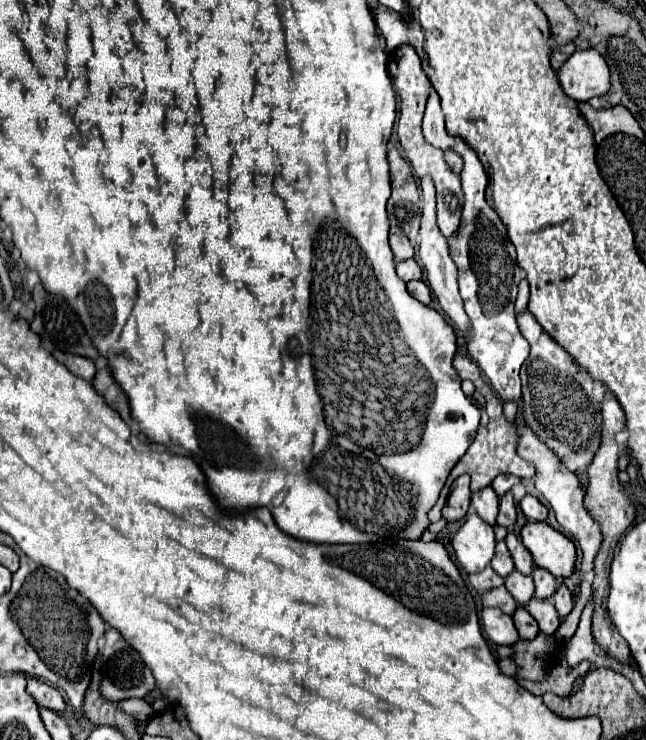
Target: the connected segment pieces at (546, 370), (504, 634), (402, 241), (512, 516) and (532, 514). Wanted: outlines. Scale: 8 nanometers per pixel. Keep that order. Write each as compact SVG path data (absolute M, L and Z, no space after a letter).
M528 309L516 315L516 323L520 333L530 343L530 357L522 367L522 399L526 421L570 471L584 471L596 455L602 429L600 405L592 395L594 381L588 371L572 363L574 359L568 357L568 353L542 331Z
M484 609L482 611L482 623L484 631L490 641L496 645L512 645L518 639L518 631L514 627L514 621L510 615L502 613L500 609Z
M400 227L390 229L390 247L394 251L396 261L406 261L406 259L414 257L414 247L410 245L404 231L400 231Z
M506 493L500 499L500 513L498 513L498 525L512 527L516 523L516 503L512 499L512 493Z
M524 495L520 501L520 509L528 517L528 521L546 521L548 519L548 509L532 495Z

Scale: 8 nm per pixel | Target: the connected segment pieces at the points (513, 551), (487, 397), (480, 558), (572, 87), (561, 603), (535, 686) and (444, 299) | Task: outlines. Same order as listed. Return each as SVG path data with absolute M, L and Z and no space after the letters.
M510 531L510 533L506 535L506 545L508 545L508 549L510 549L510 555L512 555L512 559L514 559L516 569L518 569L520 573L524 573L524 575L530 575L530 573L532 573L532 567L534 567L532 555L530 555L530 551L522 545L522 541L514 535L514 531Z
M456 355L456 357L454 357L454 367L456 367L458 375L460 375L462 379L470 379L470 381L476 385L476 393L480 393L480 395L484 397L484 401L486 401L486 403L484 403L484 409L486 409L486 413L488 413L488 423L486 423L486 425L480 425L474 443L468 447L468 451L464 453L464 457L462 457L462 459L456 463L456 467L452 469L452 473L450 473L448 481L446 481L446 485L444 485L444 491L442 491L438 503L436 503L436 505L432 507L432 511L428 513L430 521L440 521L440 517L442 517L440 511L442 511L442 507L444 507L444 499L448 497L448 489L450 489L452 481L454 481L456 477L460 477L462 473L470 473L470 477L472 477L472 491L480 491L480 489L488 487L488 485L492 483L492 479L494 479L496 475L500 475L500 473L510 473L510 475L516 475L516 477L522 479L534 477L534 467L532 467L528 461L522 461L522 459L516 455L516 425L514 425L514 423L508 423L508 421L504 419L502 403L496 401L496 393L484 383L478 365L476 365L470 357Z
M470 513L466 523L452 539L456 559L466 573L484 571L494 557L494 529L476 513Z
M596 49L574 51L560 67L558 81L570 99L588 101L610 89L610 69Z
M560 585L556 589L556 593L554 593L552 599L554 599L554 607L556 607L556 611L558 611L560 617L566 617L572 611L572 607L574 607L572 595L570 595L570 591L568 591L566 585Z
M560 653L560 655L558 655L558 661L554 663L552 671L548 673L548 679L544 679L544 681L520 679L518 683L520 683L524 689L528 689L530 693L534 693L534 695L544 695L544 693L550 691L550 693L556 693L556 695L560 695L560 697L566 697L566 695L572 691L574 681L576 681L578 677L586 675L588 669L590 669L590 665L592 665L592 663L582 661L582 663L578 663L576 667L568 667L568 663L566 663L566 659L564 659L564 653Z
M422 177L420 179L420 191L422 191L422 203L424 203L424 209L422 209L422 221L420 221L420 259L422 259L422 265L426 269L426 275L428 275L428 285L432 289L432 293L438 297L440 301L440 307L444 309L444 313L450 317L450 321L462 331L464 337L468 337L470 333L470 319L464 311L464 305L462 305L462 297L458 293L458 281L456 281L456 265L454 261L450 259L450 253L448 253L448 243L444 239L444 235L440 233L438 225L436 225L436 191L434 191L434 183L432 179L428 177Z

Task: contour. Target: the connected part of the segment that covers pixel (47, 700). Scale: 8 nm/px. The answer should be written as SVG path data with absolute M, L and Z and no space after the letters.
M28 677L28 693L34 697L34 701L40 707L48 707L48 709L52 709L56 713L66 711L66 703L64 703L60 691L56 691L56 687L52 687L52 685L44 683L44 681Z

